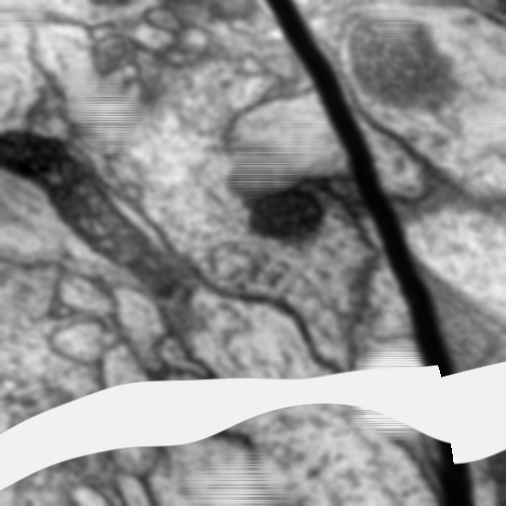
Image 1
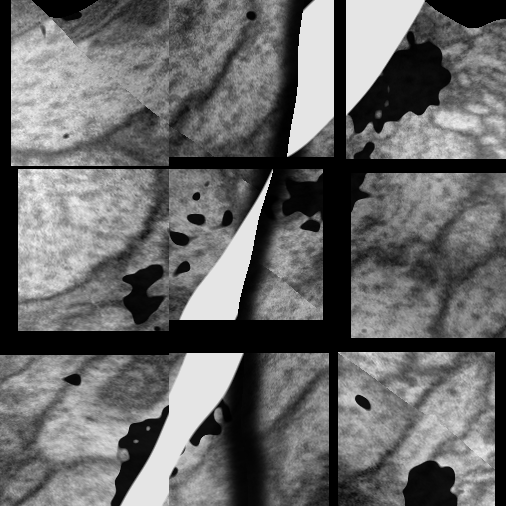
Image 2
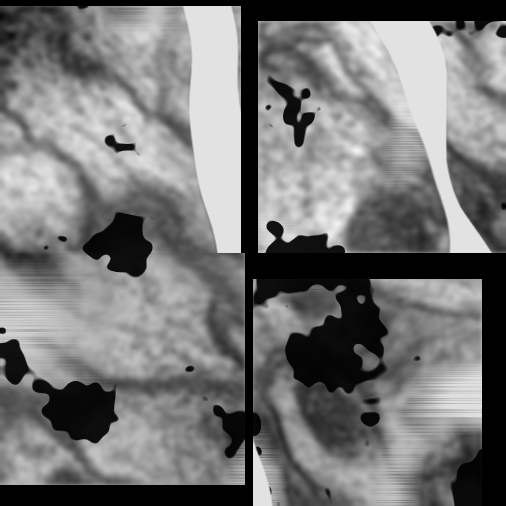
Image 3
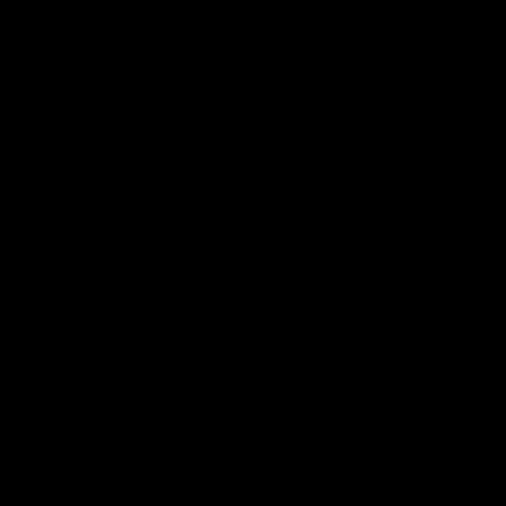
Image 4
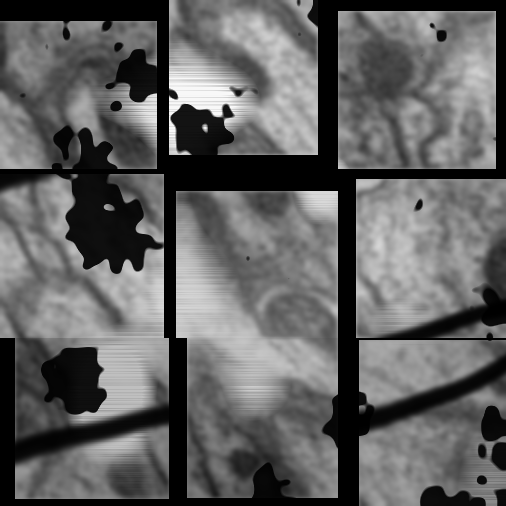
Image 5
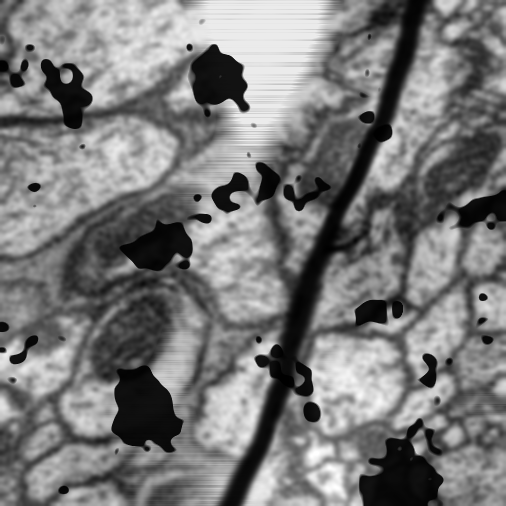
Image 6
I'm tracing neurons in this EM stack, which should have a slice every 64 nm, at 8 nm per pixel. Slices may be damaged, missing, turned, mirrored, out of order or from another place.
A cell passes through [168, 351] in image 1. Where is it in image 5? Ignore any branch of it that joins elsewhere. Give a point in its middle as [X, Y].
[47, 257]

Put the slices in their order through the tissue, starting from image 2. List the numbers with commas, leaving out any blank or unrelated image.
2, 5, 3, 6, 1

